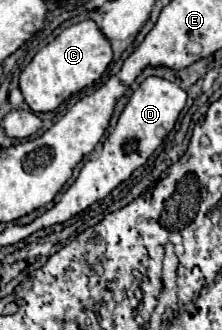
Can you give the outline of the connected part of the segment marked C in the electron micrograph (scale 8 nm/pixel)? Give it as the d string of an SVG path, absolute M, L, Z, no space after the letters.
M84 20L66 28L56 40L52 40L32 58L32 62L20 74L20 90L26 104L34 112L50 112L56 110L74 92L80 92L82 88L98 82L110 62L110 42L100 32L94 20Z

